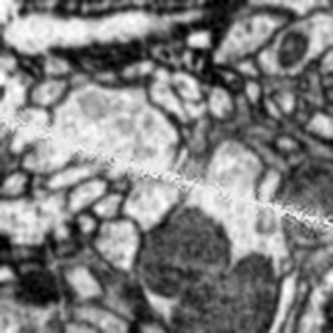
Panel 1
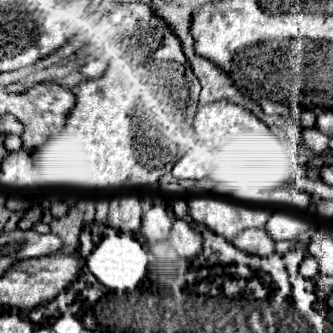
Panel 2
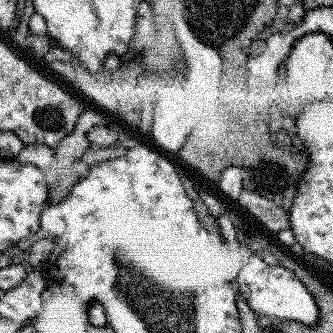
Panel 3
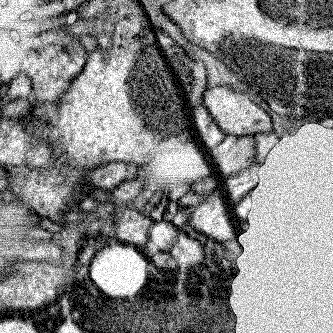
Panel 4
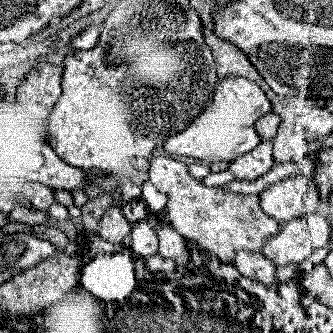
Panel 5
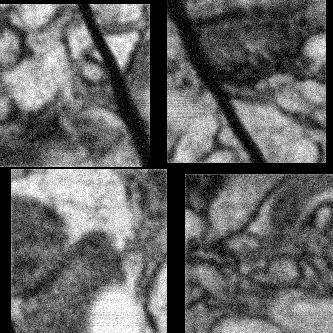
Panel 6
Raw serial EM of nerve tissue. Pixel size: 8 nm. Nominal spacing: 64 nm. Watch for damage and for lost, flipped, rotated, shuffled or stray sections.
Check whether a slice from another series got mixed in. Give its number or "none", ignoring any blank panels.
3

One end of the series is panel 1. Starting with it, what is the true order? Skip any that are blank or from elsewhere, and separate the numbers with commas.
1, 6, 5, 2, 4

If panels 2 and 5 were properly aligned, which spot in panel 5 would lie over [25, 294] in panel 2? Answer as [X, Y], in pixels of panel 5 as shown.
[18, 308]

